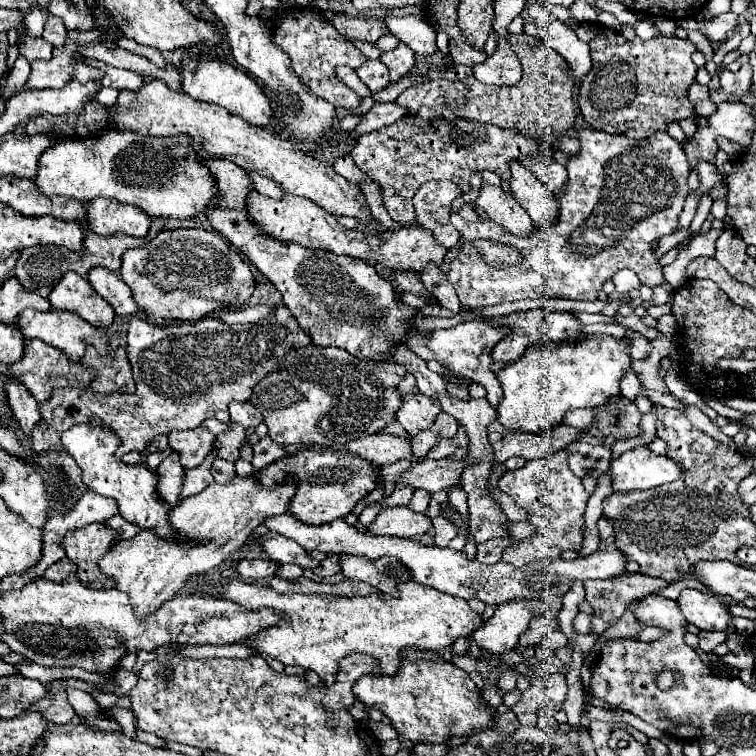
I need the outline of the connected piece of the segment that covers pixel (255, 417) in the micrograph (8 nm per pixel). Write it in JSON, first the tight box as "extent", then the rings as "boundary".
{"extent":[229,402,263,428],"boundary":[[[231,402],[229,414],[231,414],[231,422],[237,422],[245,428],[255,428],[263,422],[259,412],[249,402]]]}

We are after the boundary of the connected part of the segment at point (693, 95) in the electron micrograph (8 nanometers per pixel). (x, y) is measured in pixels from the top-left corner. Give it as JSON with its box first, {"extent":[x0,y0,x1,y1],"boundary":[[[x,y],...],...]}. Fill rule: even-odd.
{"extent":[689,82,715,116],"boundary":[[[693,82],[691,84],[691,90],[689,90],[689,100],[691,104],[695,106],[697,110],[697,116],[711,116],[715,112],[715,104],[711,104],[709,100],[709,88],[707,86],[701,86],[699,82]]]}

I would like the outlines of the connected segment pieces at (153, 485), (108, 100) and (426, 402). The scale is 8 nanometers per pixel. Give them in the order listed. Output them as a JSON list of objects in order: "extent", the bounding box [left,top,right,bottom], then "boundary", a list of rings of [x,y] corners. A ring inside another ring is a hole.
[{"extent":[59,420,173,536],"boundary":[[[91,420],[91,424],[71,426],[71,430],[61,432],[59,438],[63,448],[77,460],[79,468],[83,470],[83,482],[89,490],[117,500],[119,512],[125,520],[135,522],[141,528],[151,528],[159,536],[173,536],[173,530],[167,522],[169,508],[157,496],[157,474],[143,464],[133,466],[121,462],[115,454],[119,448],[119,436],[115,436],[115,432],[103,428],[103,424],[97,420]]]},{"extent":[95,86,119,104],"boundary":[[[103,86],[103,88],[97,92],[95,100],[101,100],[101,102],[105,102],[105,104],[115,104],[115,102],[117,102],[117,96],[119,96],[119,90],[117,90],[117,88]]]},{"extent":[397,392,439,436],"boundary":[[[415,392],[415,396],[403,398],[403,406],[397,412],[397,422],[407,430],[409,436],[417,436],[421,430],[433,426],[439,412],[439,400]]]}]

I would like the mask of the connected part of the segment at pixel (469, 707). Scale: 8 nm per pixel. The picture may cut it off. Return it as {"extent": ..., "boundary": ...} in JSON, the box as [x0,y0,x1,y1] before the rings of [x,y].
{"extent":[353,648,493,744],"boundary":[[[409,648],[395,676],[361,676],[353,684],[353,694],[391,718],[393,728],[413,744],[441,744],[451,736],[467,736],[491,728],[493,708],[483,700],[483,692],[469,674],[445,660],[429,660],[425,652]]]}

